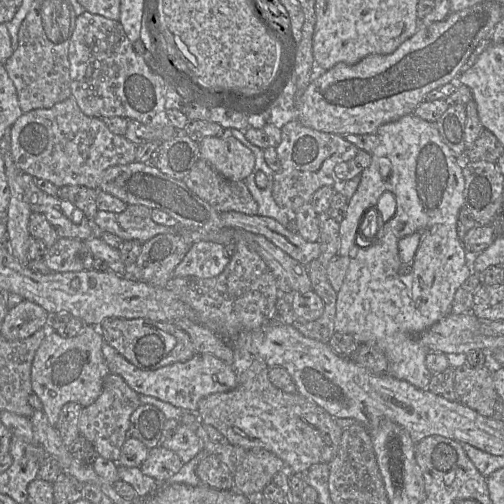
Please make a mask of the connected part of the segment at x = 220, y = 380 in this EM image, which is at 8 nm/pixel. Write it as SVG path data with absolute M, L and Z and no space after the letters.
M117 353L111 360L106 360L110 373L121 376L128 386L137 394L155 397L161 401L196 413L198 403L204 397L218 392L226 392L238 385L238 366L229 365L211 354L195 353L185 362L176 362L156 370L142 370L121 354Z

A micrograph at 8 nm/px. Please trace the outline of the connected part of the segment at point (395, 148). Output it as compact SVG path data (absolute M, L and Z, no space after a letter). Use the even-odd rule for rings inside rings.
M414 113L405 115L401 117L400 119L385 123L376 131L376 134L379 138L379 145L373 150L371 153L371 163L370 165L365 168L361 174L360 174L360 184L355 192L355 194L352 196L352 198L349 200L348 208L346 215L344 219L340 222L340 229L339 229L339 249L338 254L341 256L349 256L349 266L348 270L344 279L344 282L342 284L342 287L337 292L337 299L336 299L336 314L335 314L335 322L334 322L334 329L335 332L345 333L351 335L356 342L359 344L371 344L377 346L386 356L388 360L388 370L387 373L394 376L395 378L404 380L412 384L418 389L424 390L428 388L430 379L432 377L431 372L428 370L425 364L425 358L427 355L427 348L425 348L423 345L421 345L415 338L415 336L422 331L426 330L439 320L441 320L443 317L451 313L451 306L452 301L454 299L454 295L457 291L457 289L466 281L466 279L471 275L472 268L471 268L471 258L473 256L470 256L467 252L467 250L464 248L461 240L458 237L457 232L457 220L459 216L459 212L461 208L464 206L464 170L463 170L463 163L460 159L455 157L451 149L443 142L440 133L436 127L435 123L431 123L428 121L425 121L418 116L416 116ZM383 161L388 161L389 163L389 174L385 173L382 170L381 173L381 164L382 166L384 163ZM386 192L391 192L396 200L396 211L395 214L391 219L389 219L386 222L379 221L379 225L384 226L383 234L378 235L378 228L376 224L376 228L373 231L373 236L369 239L368 238L368 226L365 228L365 234L363 237L365 239L362 239L364 243L366 243L364 246L366 248L361 248L357 245L357 237L358 237L358 229L360 222L362 221L363 217L365 221L369 216L373 215L372 212L376 211L375 207L376 204L380 198L380 196ZM415 233L418 233L420 235L419 244L417 246L417 249L415 251L415 254L413 256L411 263L411 270L410 272L406 274L400 273L400 268L402 267L402 259L400 258L400 252L399 252L399 241L405 237L411 236Z

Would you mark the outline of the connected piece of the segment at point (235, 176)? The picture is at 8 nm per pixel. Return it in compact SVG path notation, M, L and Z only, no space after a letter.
M233 136L205 137L200 142L200 158L223 177L233 181L244 181L255 166L252 151Z

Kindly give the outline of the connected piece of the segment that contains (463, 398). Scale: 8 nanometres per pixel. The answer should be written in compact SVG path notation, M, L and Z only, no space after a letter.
M464 363L455 368L455 392L458 400L486 417L493 417L498 394L493 374L485 366L473 367Z

